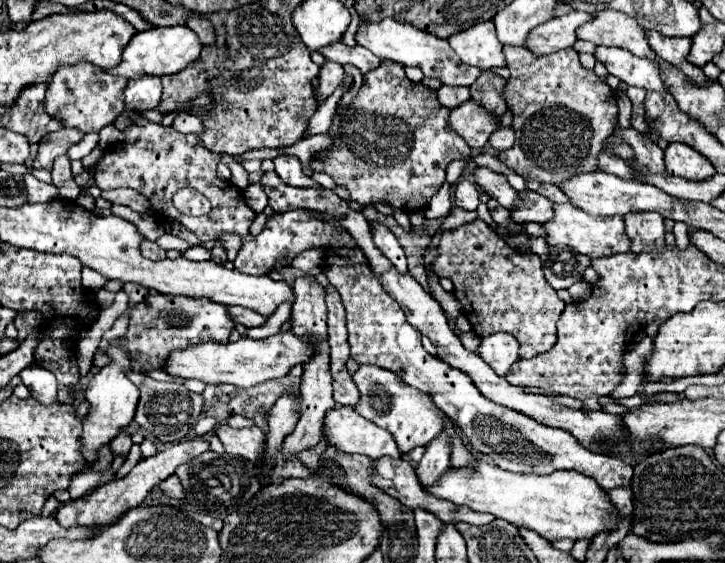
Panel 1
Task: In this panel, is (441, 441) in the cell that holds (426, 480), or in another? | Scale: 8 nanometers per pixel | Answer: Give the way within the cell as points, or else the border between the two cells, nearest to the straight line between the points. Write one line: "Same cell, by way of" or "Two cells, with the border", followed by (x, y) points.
Same cell, by way of (426, 478)

